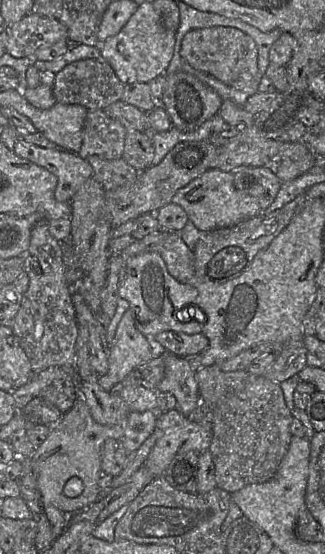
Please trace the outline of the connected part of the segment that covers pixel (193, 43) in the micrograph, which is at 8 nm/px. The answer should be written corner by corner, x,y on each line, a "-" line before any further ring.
228,26
194,29
183,38
180,54
196,70
205,72
237,89
250,85
258,74
255,41
241,30

